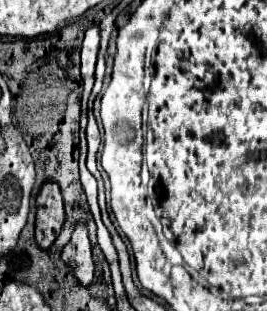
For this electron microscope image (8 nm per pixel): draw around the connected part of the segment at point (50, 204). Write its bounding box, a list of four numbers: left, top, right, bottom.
[35,183,65,249]

